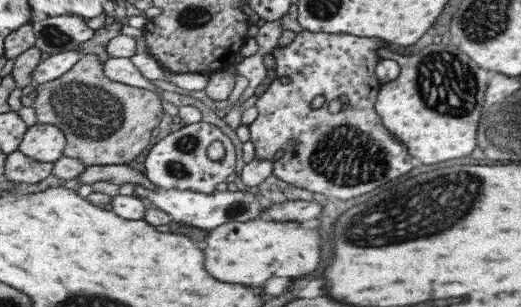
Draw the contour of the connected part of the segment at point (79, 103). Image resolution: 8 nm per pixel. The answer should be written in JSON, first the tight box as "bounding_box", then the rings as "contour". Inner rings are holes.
{"bounding_box":[33,54,163,165],"contour":[[[86,54],[77,65],[58,79],[35,85],[37,96],[33,99],[38,124],[55,125],[63,130],[68,138],[64,155],[81,160],[85,165],[131,164],[135,157],[149,151],[153,129],[159,127],[163,119],[162,97],[155,91],[149,92],[139,87],[127,86],[119,81],[107,79],[105,62],[97,54]]]}

